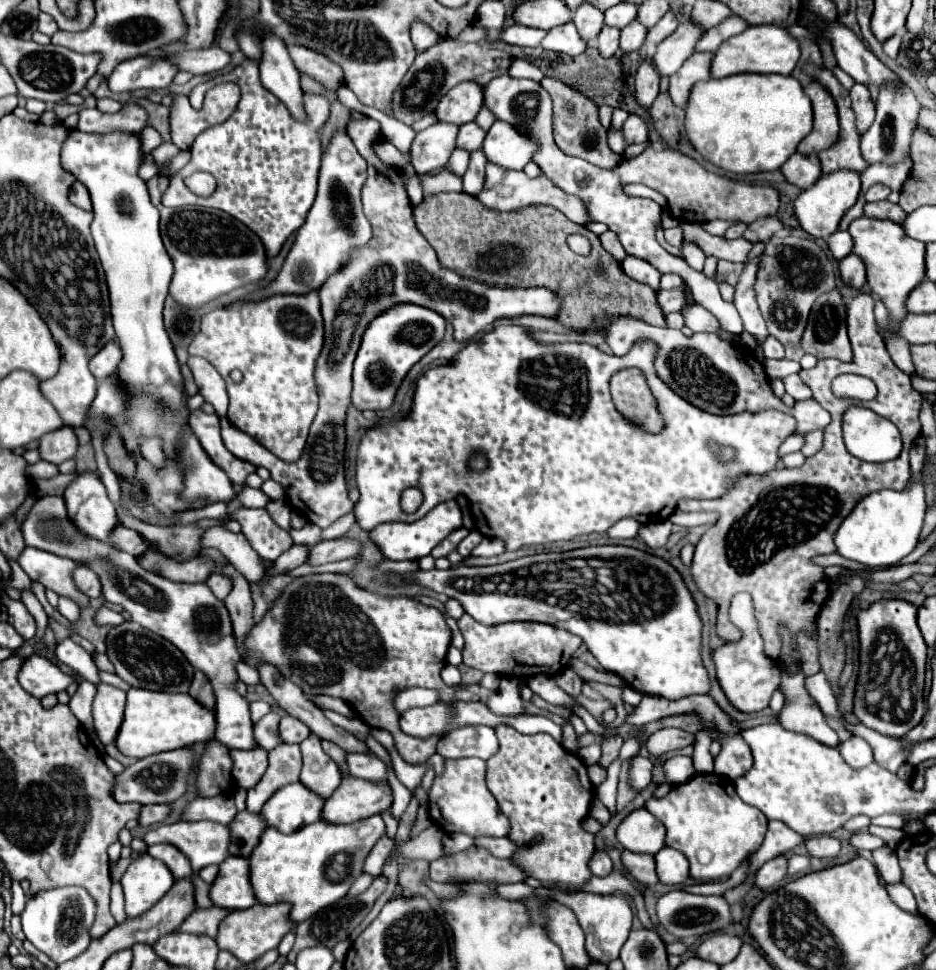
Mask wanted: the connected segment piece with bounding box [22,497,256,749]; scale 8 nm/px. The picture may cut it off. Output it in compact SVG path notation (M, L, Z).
M40 497L28 513L22 533L26 545L30 547L88 563L102 581L102 595L106 601L122 605L130 613L130 621L168 639L184 653L194 669L208 677L216 695L216 741L222 741L228 749L256 747L249 703L236 691L236 663L240 663L240 655L236 649L232 621L224 603L214 597L206 583L174 583L140 567L134 555L126 551L112 551L108 543L100 543L78 533L68 521L62 497Z

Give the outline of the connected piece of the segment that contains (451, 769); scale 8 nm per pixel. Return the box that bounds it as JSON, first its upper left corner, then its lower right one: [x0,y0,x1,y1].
[428,759,510,837]

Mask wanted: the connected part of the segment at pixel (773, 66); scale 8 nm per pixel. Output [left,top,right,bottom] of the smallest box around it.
[710,25,800,79]

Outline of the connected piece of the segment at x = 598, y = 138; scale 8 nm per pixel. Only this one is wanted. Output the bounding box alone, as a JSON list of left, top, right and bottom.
[540,77,622,169]

